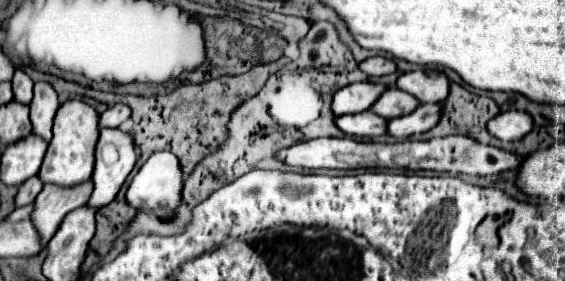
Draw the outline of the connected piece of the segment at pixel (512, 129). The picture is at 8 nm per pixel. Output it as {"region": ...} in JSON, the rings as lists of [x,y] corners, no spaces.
{"region":[[[501,112],[495,118],[489,120],[487,130],[491,136],[495,136],[497,140],[503,142],[517,142],[521,138],[525,138],[533,128],[533,120],[527,112]]]}

